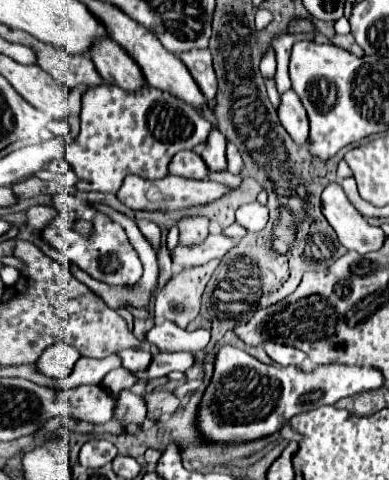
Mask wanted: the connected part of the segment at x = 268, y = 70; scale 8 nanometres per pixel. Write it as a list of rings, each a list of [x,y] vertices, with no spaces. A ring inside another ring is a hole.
[[[267,53],[263,59],[261,59],[261,73],[265,79],[273,79],[275,77],[275,69],[277,69],[277,61],[275,61],[275,53]]]

